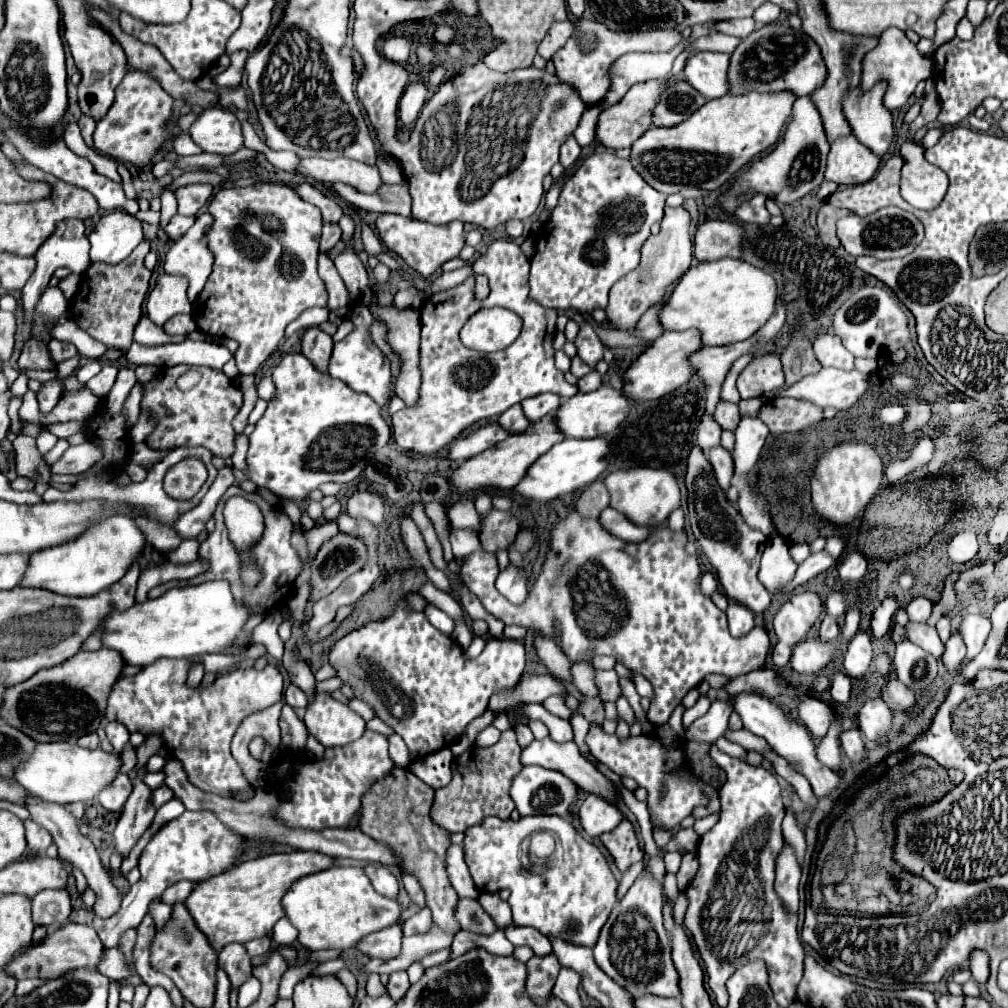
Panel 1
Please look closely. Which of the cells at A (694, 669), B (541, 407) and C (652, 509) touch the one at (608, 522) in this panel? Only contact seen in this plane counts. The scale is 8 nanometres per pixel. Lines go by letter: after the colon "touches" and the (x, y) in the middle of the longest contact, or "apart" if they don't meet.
A: touches (618, 537)
B: apart
C: touches (629, 519)

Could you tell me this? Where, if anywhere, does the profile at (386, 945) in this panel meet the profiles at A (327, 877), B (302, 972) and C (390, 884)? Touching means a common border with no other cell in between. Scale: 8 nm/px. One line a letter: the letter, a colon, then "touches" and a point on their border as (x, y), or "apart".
A: touches (374, 931)
B: apart
C: apart

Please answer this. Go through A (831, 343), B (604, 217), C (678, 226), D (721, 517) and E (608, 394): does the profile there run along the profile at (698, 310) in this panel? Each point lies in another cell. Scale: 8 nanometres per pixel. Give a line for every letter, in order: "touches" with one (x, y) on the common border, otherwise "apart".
A: apart
B: apart
C: touches (683, 274)
D: apart
E: apart

